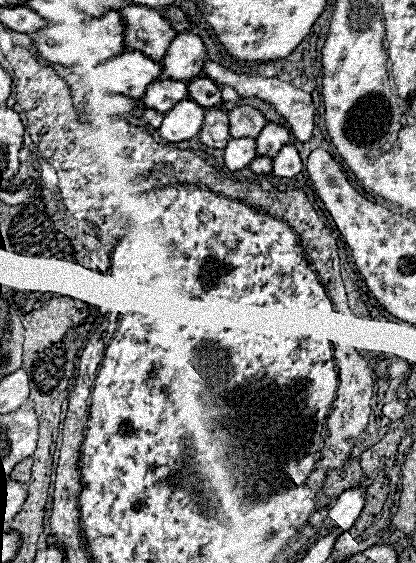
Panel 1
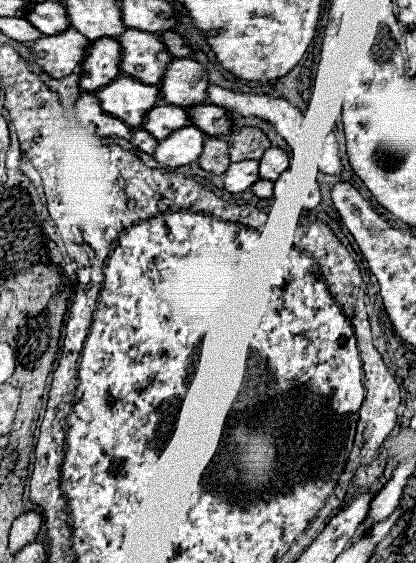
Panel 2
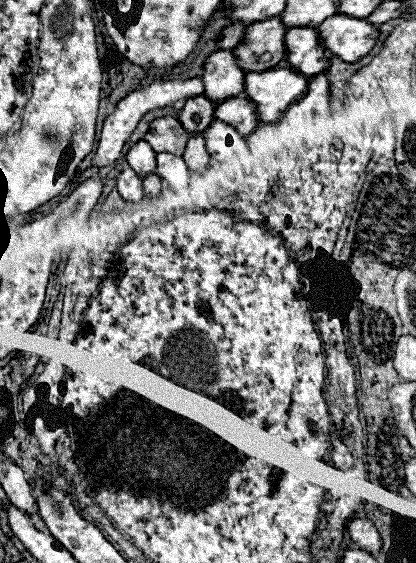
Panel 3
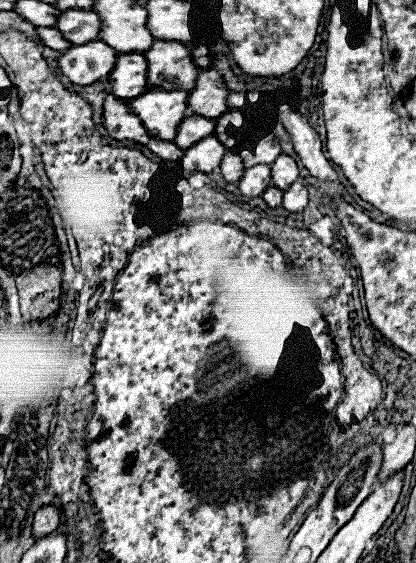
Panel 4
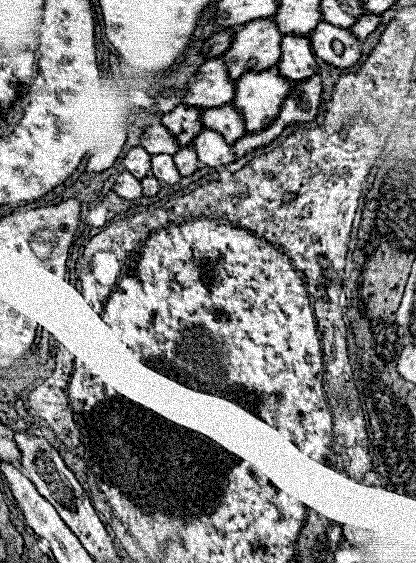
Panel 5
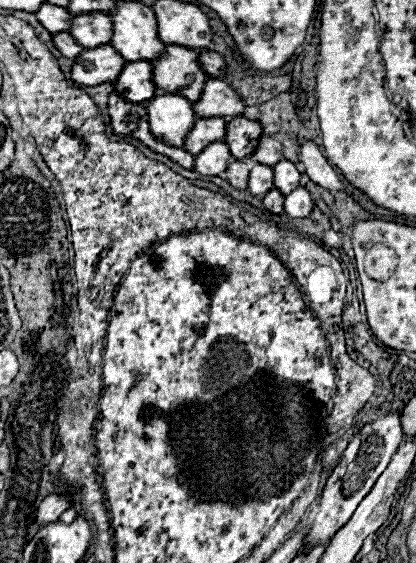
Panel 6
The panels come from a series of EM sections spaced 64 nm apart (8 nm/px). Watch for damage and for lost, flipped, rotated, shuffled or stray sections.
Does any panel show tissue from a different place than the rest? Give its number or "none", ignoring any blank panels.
none

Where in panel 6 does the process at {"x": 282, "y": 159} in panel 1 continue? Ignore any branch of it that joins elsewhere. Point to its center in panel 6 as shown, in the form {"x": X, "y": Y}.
{"x": 298, "y": 204}

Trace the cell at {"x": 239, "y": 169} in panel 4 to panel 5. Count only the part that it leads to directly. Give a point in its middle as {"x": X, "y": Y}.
{"x": 185, "y": 161}

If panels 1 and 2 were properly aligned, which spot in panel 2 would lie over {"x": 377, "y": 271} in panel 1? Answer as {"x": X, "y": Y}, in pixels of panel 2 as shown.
{"x": 402, "y": 299}

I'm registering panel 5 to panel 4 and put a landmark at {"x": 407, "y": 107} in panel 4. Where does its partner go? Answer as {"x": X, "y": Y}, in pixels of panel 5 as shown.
{"x": 14, "y": 98}

